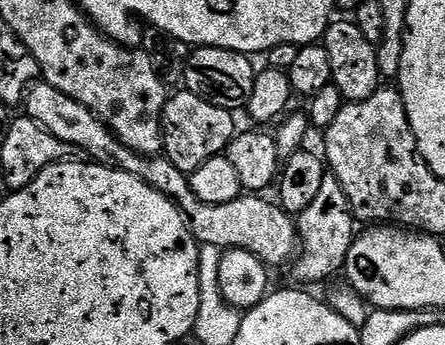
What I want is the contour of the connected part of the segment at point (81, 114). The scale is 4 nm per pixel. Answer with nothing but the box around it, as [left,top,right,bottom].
[24,80,300,267]

